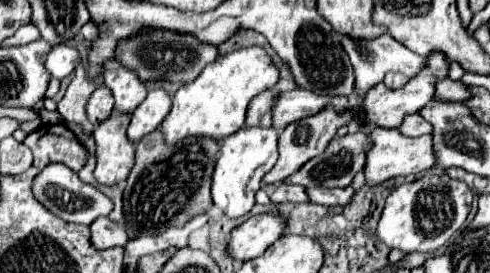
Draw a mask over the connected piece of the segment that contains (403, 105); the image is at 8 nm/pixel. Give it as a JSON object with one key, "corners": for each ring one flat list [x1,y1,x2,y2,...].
{"corners":[[432,54,428,58,428,66,424,68,424,72,420,72,420,76,412,78,404,88,390,90,390,88,382,86,382,82,372,86,366,92,364,104,362,104,362,110,364,110,364,128,368,128,370,124,378,126,378,128,398,128,408,114,418,112,424,104,428,104,434,98,434,82,438,78,446,78,446,76,448,76,448,62,444,60,442,54]]}

